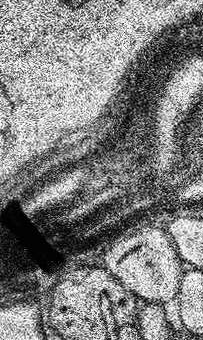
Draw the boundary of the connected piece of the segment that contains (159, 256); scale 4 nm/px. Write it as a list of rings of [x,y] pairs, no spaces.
[[[148,224],[145,228],[136,227],[129,227],[127,230],[116,234],[121,234],[121,236],[114,237],[105,246],[102,266],[110,274],[114,274],[114,278],[118,278],[118,282],[122,282],[122,286],[126,286],[126,290],[130,290],[130,294],[136,297],[137,301],[146,304],[167,305],[169,302],[175,301],[178,294],[178,282],[182,279],[186,265],[178,258],[178,250],[174,250],[174,242],[170,242],[167,227],[160,225],[159,228],[156,224]]]

